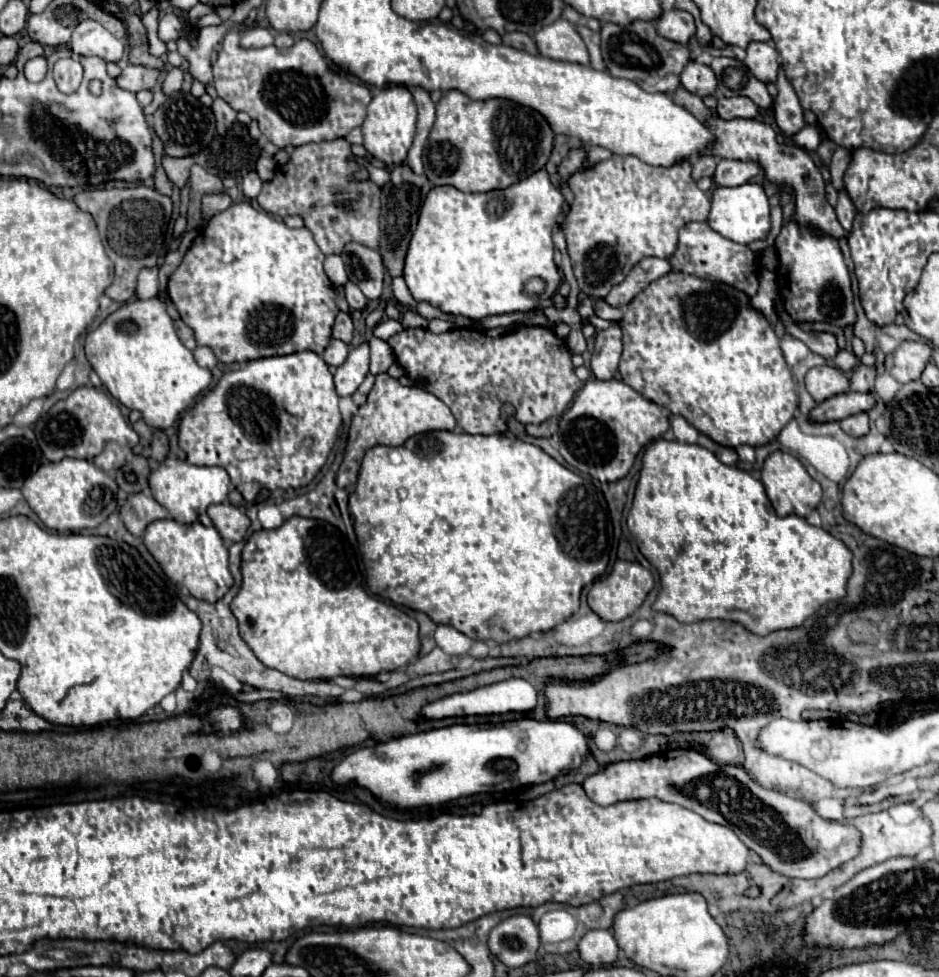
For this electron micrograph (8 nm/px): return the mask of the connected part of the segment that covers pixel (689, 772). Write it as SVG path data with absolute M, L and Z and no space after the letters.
M672 749L662 755L612 763L584 781L584 791L598 805L658 797L700 813L706 821L732 827L742 843L756 851L776 873L800 879L818 879L852 859L860 851L858 829L832 823L814 813L800 799L756 785L754 779L736 765L716 765L694 749Z

